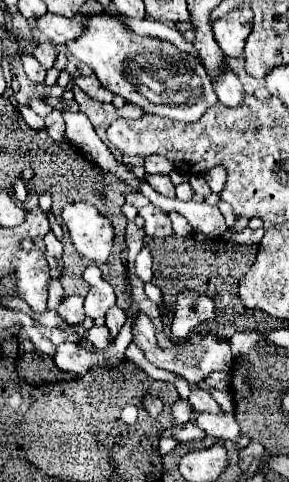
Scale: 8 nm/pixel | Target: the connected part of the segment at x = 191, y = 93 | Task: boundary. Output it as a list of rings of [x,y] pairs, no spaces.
[[[90,16],[86,20],[86,34],[70,42],[70,54],[88,64],[106,90],[140,106],[146,114],[180,122],[198,122],[202,114],[218,102],[210,76],[196,58],[182,54],[182,50],[168,42],[130,34],[130,30],[126,30],[122,22],[114,22],[114,18]]]

